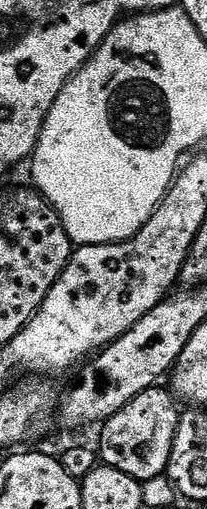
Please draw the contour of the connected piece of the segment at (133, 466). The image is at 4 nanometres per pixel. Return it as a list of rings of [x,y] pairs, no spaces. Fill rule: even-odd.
[[[155,387],[142,391],[133,401],[126,403],[117,414],[103,423],[99,430],[99,460],[141,483],[167,474],[174,439],[180,426],[181,410],[176,409],[177,398],[167,388],[162,388]]]

